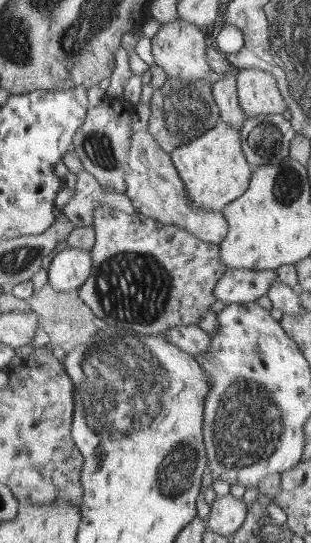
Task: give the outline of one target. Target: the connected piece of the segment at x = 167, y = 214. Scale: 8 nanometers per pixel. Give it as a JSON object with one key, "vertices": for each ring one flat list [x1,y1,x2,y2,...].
{"vertices":[[137,102,132,113,133,122,130,124,130,146,127,151,127,168,123,180,125,195,131,201,135,212,141,213,150,219,162,224,176,225,186,230,199,240,215,243,226,235,227,221,219,211,205,210,195,206,187,200,187,193,182,180,171,163,167,154,154,138,147,132,147,119,149,117,149,104]]}

